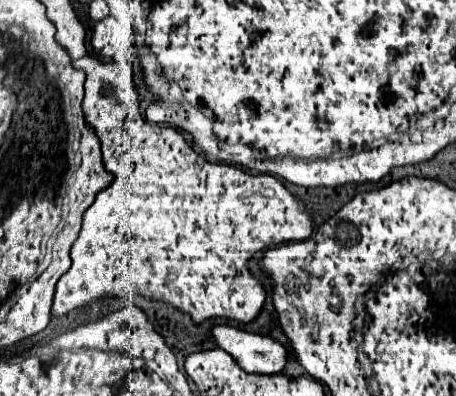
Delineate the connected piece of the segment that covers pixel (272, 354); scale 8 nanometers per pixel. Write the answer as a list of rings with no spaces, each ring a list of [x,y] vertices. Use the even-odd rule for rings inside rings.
[[[218,325],[214,329],[214,339],[218,347],[228,351],[248,373],[278,375],[286,367],[288,349],[266,335],[248,333],[230,325]]]

